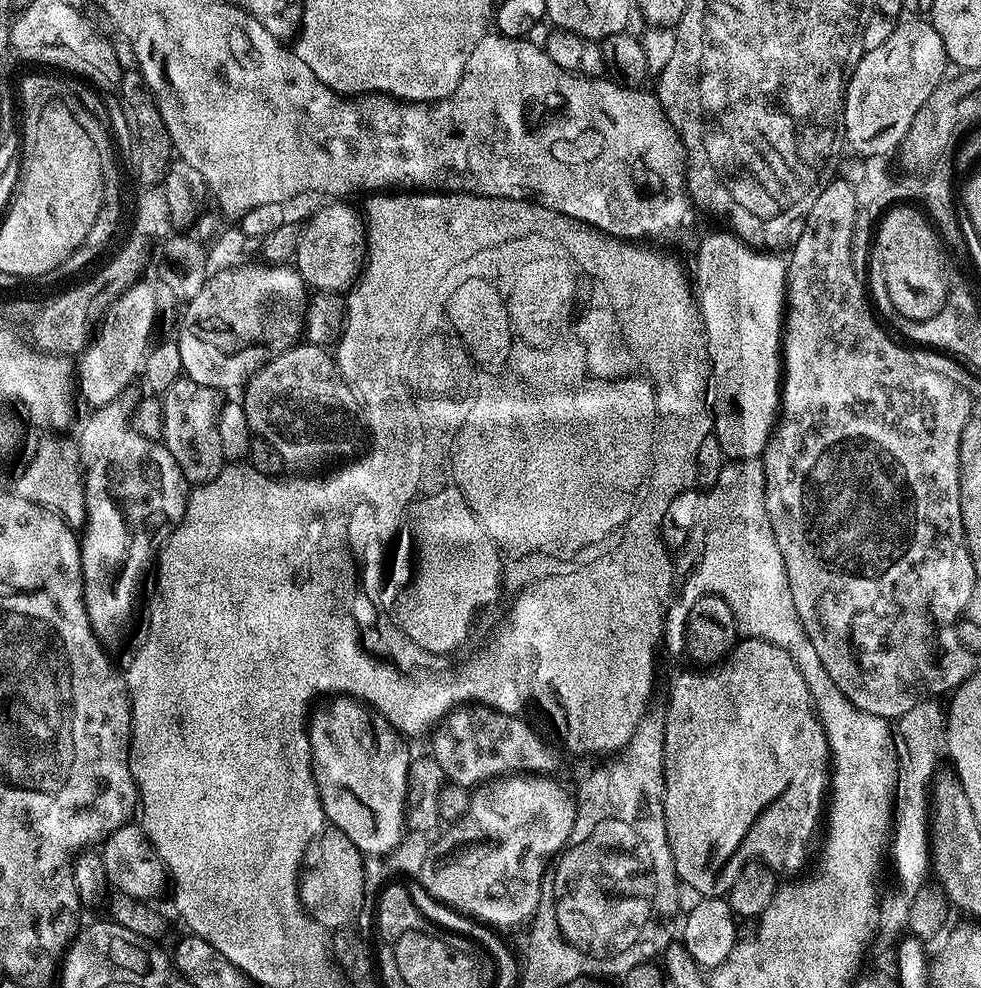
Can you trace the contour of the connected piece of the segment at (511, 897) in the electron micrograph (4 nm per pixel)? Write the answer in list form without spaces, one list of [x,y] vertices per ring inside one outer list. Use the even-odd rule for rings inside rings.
[[[536,774],[497,778],[472,796],[464,819],[441,842],[440,849],[437,847],[426,858],[418,882],[434,899],[477,922],[497,924],[500,928],[520,924],[524,919],[525,923],[535,913],[540,901],[540,883],[544,880],[546,865],[567,842],[575,817],[575,799],[552,778]]]

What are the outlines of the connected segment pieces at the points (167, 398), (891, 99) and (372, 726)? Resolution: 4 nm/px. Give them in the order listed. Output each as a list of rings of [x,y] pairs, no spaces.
[[[181,378],[162,393],[164,402],[164,435],[162,443],[174,454],[174,462],[182,470],[189,485],[205,484],[226,467],[222,445],[218,438],[218,414],[222,396],[217,389]]]
[[[910,18],[906,24],[897,23],[886,39],[884,45],[876,50],[865,51],[864,57],[858,62],[854,74],[848,83],[848,89],[844,95],[844,122],[842,136],[853,148],[853,153],[861,157],[874,155],[888,156],[892,151],[905,141],[910,126],[914,122],[914,114],[922,110],[926,98],[934,94],[934,90],[945,79],[944,71],[950,68],[950,61],[946,54],[946,46],[942,46],[942,38],[938,30],[924,18]]]
[[[355,698],[332,702],[317,716],[315,713],[309,729],[312,773],[320,791],[321,809],[329,825],[346,834],[365,857],[387,857],[406,835],[410,755],[405,737],[386,721],[374,719]]]

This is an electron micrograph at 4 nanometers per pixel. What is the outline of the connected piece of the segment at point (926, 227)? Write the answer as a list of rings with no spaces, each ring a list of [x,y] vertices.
[[[892,206],[883,213],[874,236],[874,248],[880,251],[878,263],[886,278],[886,290],[894,310],[911,320],[934,318],[946,302],[950,283],[944,277],[944,260],[940,257],[942,241],[923,211]]]

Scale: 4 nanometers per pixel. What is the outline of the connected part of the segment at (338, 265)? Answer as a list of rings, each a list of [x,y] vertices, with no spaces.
[[[328,202],[325,208],[320,208],[308,220],[308,225],[300,228],[300,237],[294,257],[294,267],[299,276],[304,279],[309,289],[322,292],[343,293],[351,289],[354,281],[359,277],[366,255],[366,233],[361,215],[356,213],[346,202]]]

